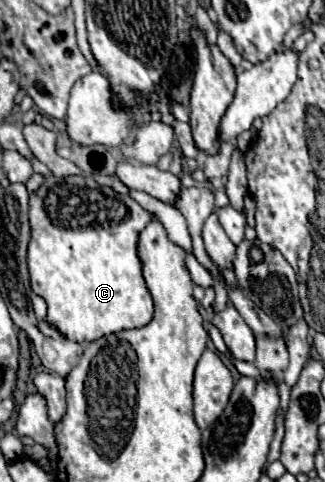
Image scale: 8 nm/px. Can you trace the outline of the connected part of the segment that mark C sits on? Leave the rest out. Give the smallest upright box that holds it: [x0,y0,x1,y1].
[30,175,154,343]

